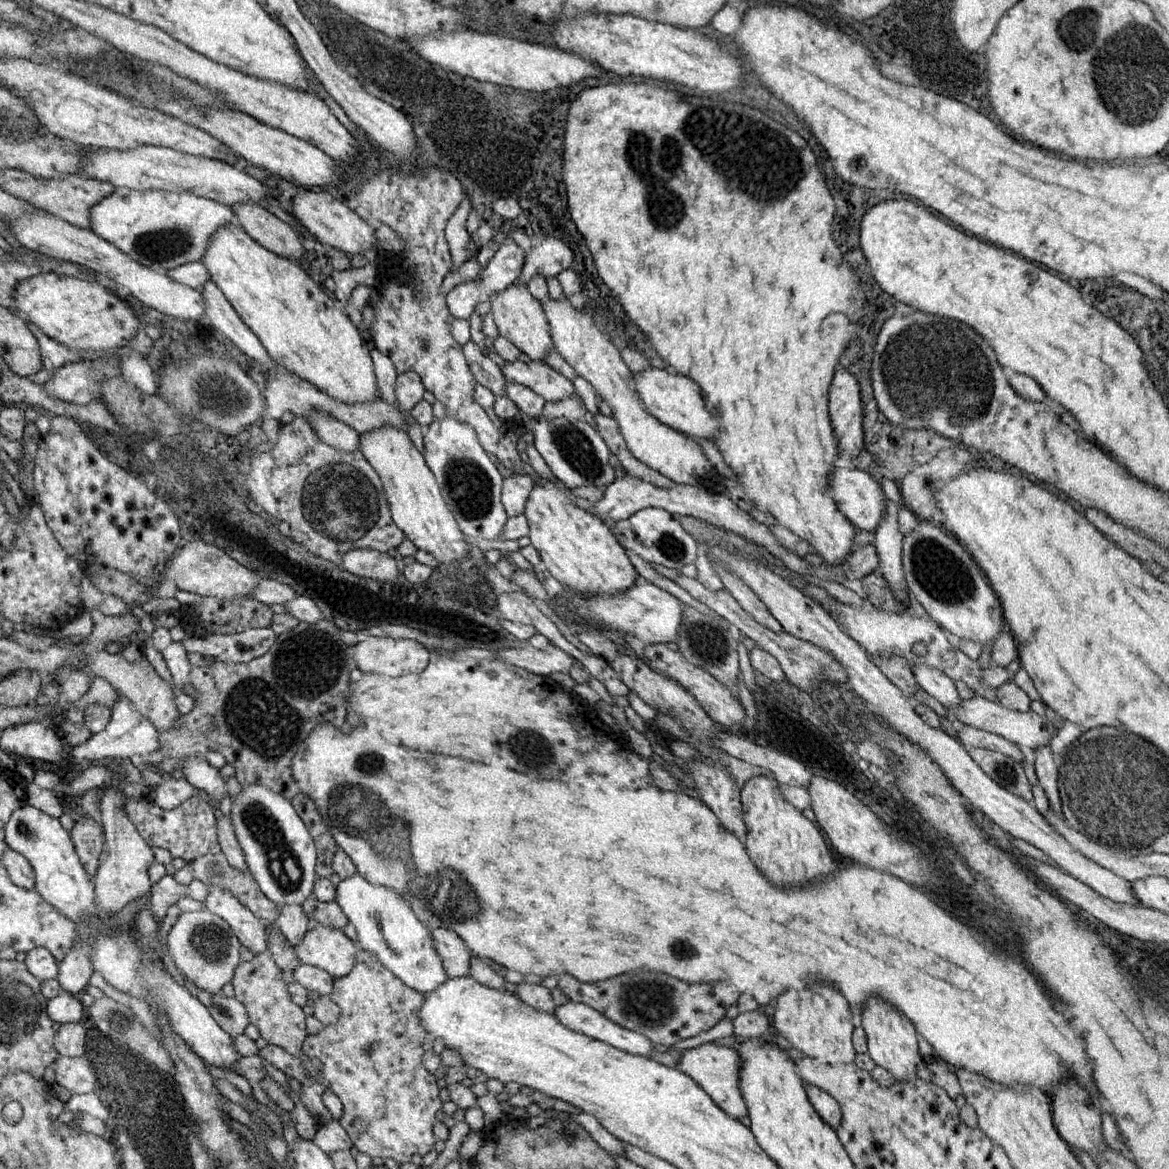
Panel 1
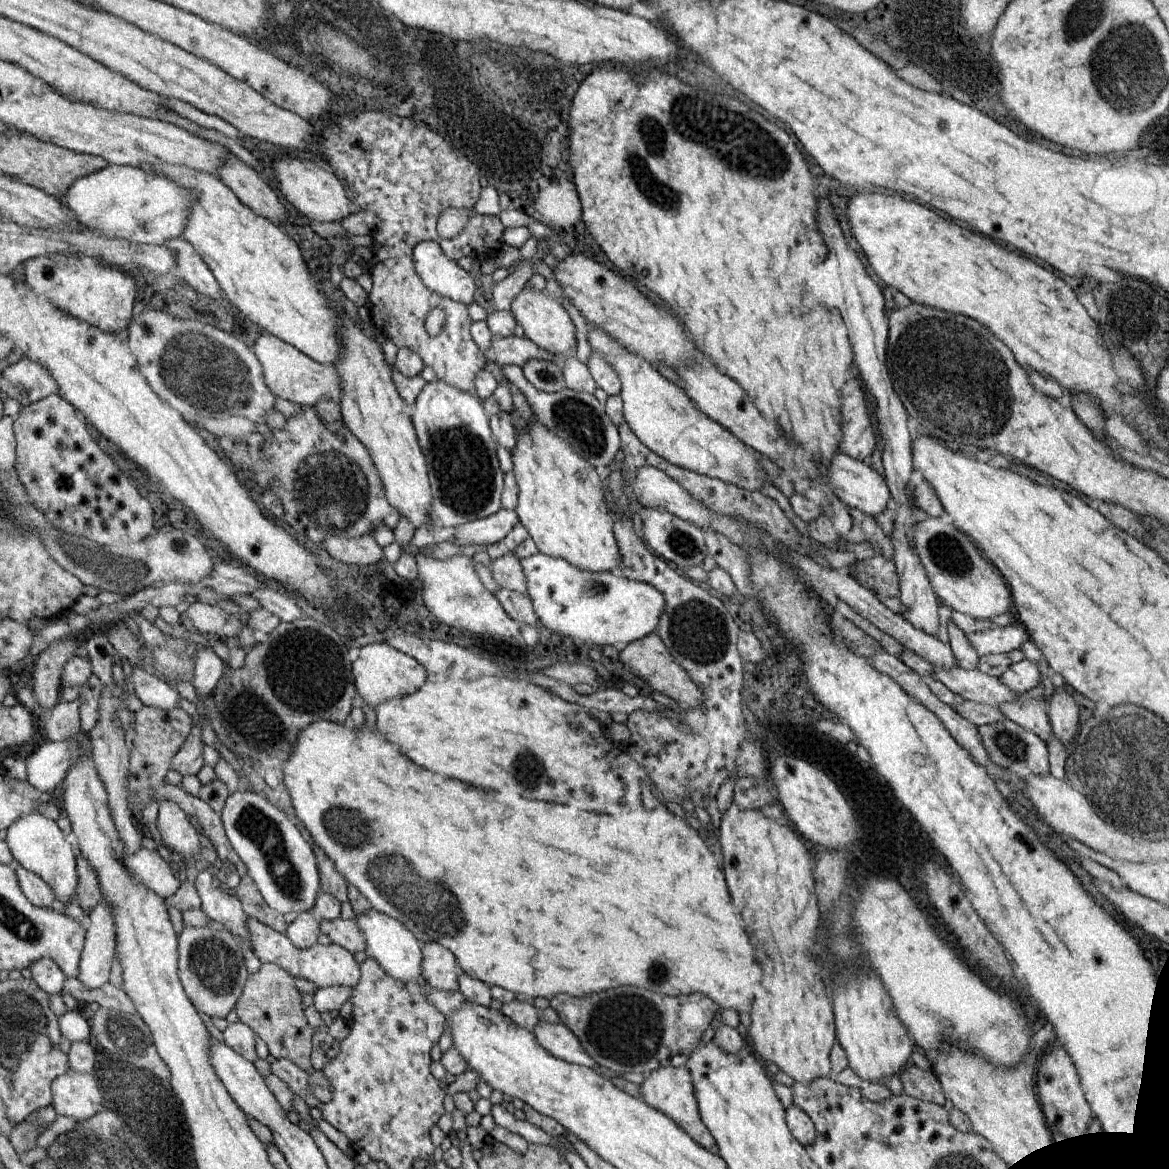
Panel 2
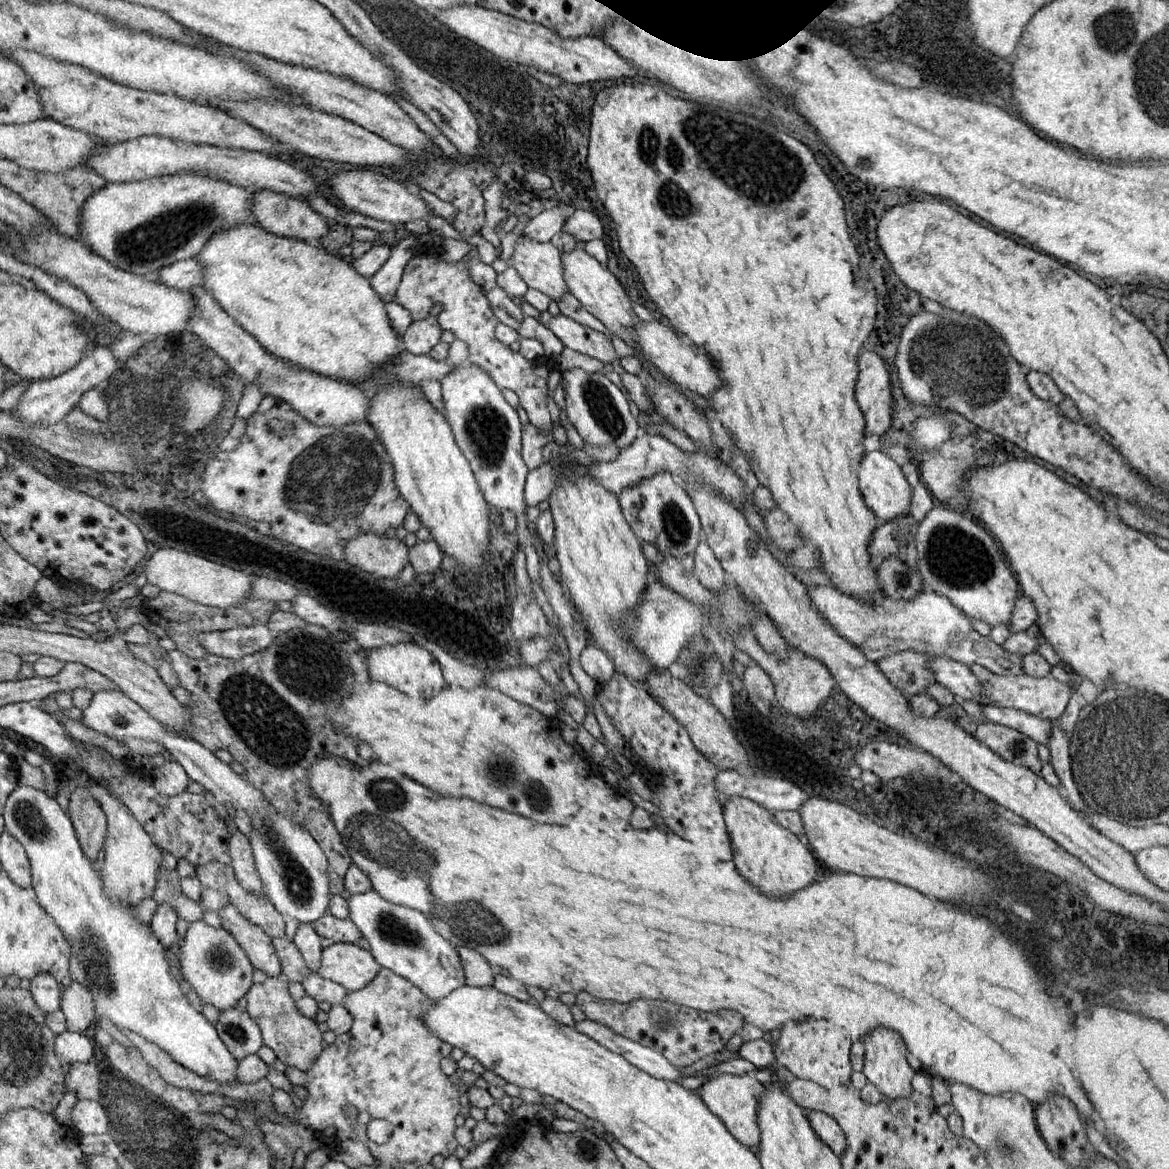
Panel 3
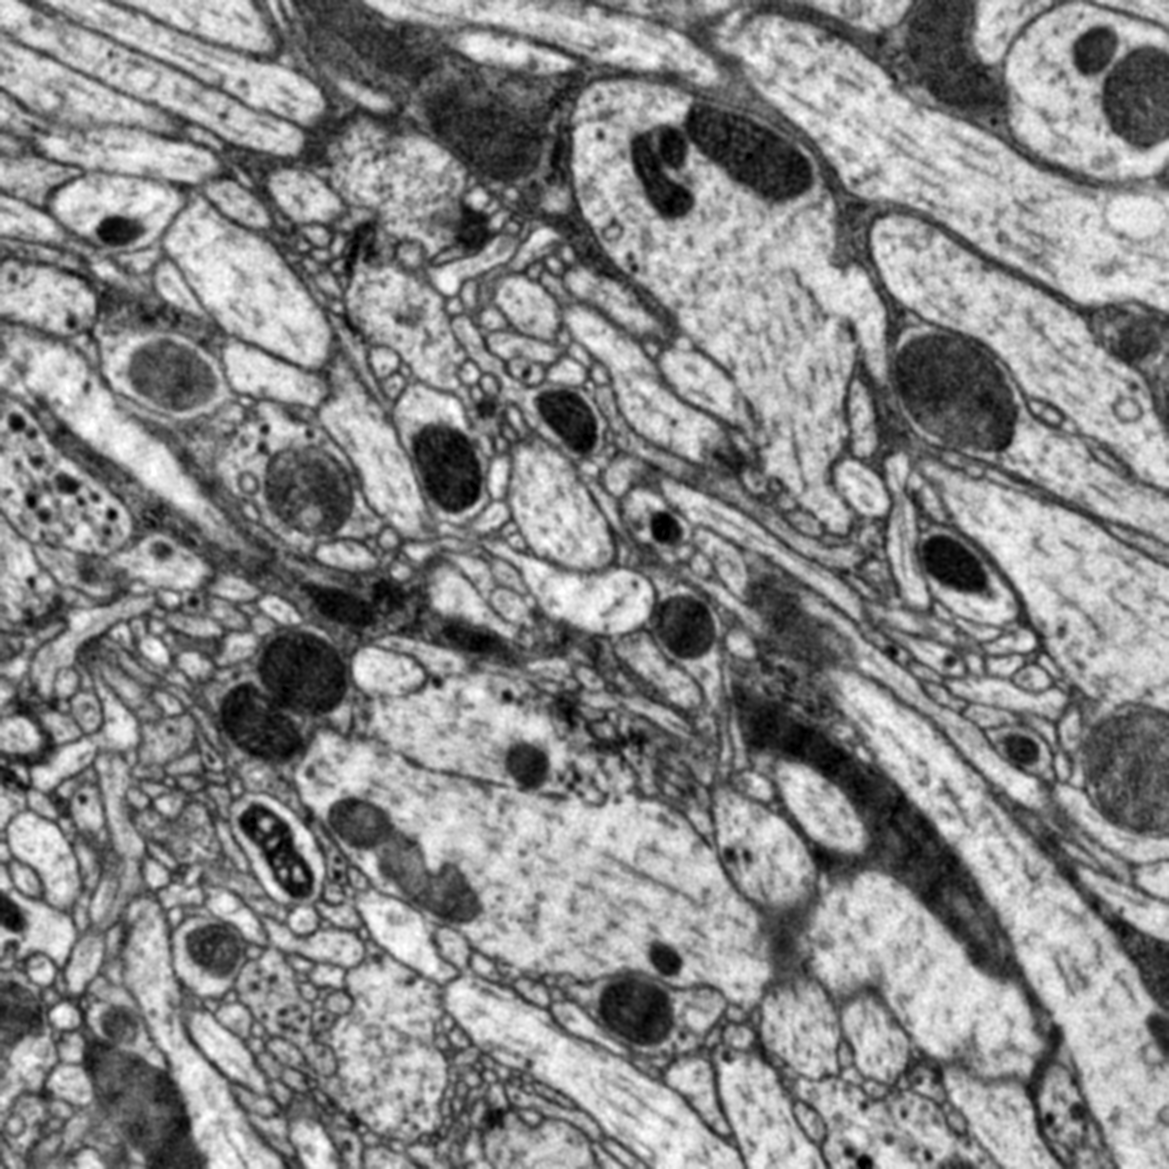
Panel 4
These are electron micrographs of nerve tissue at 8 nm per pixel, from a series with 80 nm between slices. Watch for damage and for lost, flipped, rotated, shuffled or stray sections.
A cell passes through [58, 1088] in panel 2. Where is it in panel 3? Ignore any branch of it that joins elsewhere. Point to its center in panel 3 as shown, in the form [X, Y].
[89, 1117]

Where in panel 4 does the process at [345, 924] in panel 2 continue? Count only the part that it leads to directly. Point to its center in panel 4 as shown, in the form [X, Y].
[345, 917]

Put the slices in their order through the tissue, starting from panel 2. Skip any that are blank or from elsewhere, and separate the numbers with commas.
2, 4, 1, 3

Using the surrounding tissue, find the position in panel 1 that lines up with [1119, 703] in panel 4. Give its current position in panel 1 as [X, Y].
[1088, 727]

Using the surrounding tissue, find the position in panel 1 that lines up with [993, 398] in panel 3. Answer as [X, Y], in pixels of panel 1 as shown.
[975, 408]

